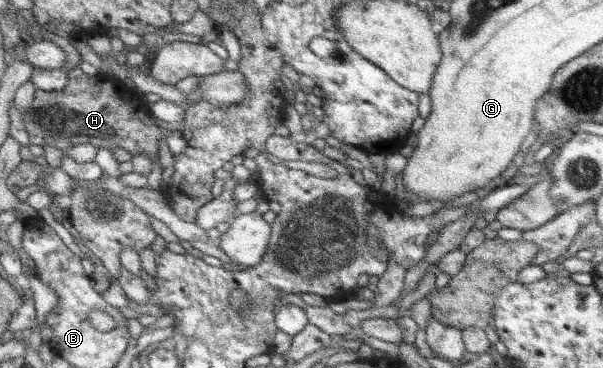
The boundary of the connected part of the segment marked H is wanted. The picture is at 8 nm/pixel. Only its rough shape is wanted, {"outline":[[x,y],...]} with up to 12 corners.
{"outline":[[64,71],[20,115],[31,145],[154,163],[171,131],[123,81]]}

